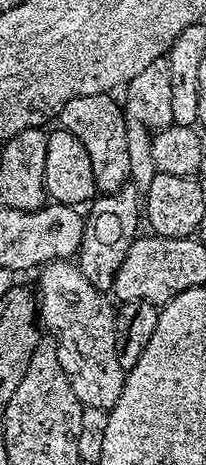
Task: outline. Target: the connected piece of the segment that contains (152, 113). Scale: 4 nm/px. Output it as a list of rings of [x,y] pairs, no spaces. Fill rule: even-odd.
[[[162,58],[151,62],[131,78],[129,84],[124,85],[125,100],[123,111],[125,113],[125,129],[127,130],[127,158],[129,159],[129,178],[137,187],[138,193],[145,193],[151,186],[151,178],[158,174],[155,158],[151,158],[151,142],[153,132],[169,127],[173,123],[171,114],[171,72],[168,59]]]

